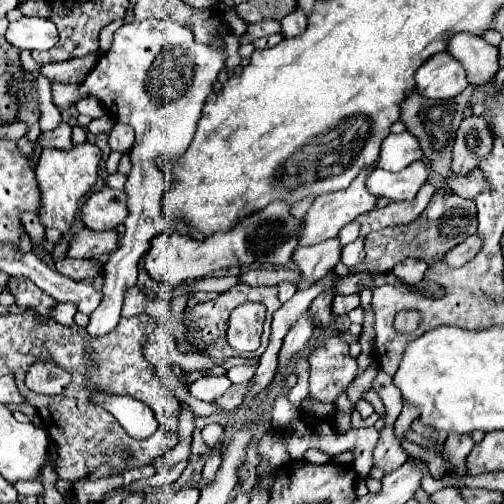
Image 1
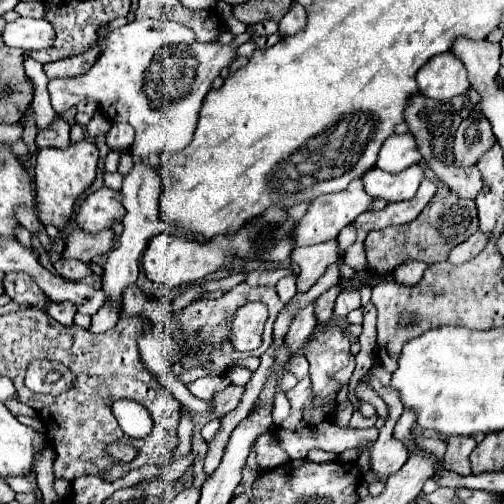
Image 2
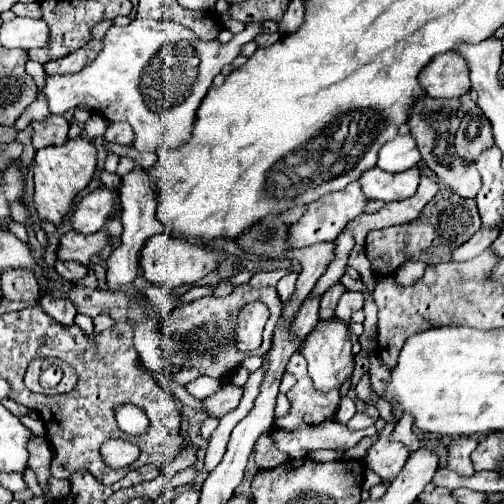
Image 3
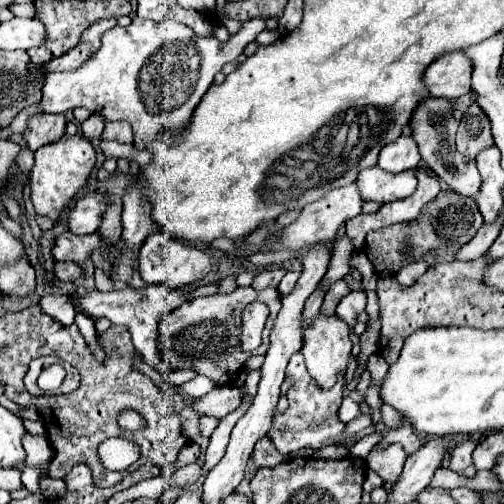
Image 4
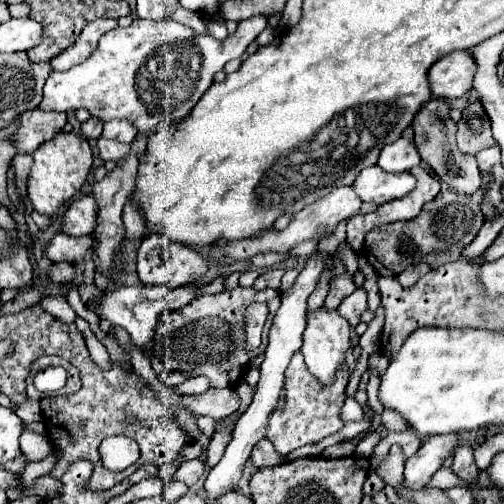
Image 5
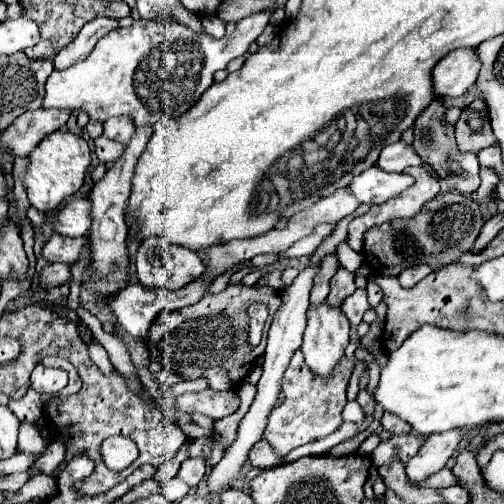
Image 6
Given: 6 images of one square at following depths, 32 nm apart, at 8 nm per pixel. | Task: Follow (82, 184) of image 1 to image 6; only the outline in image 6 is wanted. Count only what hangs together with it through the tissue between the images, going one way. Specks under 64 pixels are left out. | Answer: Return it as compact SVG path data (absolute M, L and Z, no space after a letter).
M72 132L50 134L30 154L30 166L24 174L24 184L30 204L44 214L54 212L64 200L68 200L76 190L80 190L88 166L90 166L90 148L82 136L76 136Z

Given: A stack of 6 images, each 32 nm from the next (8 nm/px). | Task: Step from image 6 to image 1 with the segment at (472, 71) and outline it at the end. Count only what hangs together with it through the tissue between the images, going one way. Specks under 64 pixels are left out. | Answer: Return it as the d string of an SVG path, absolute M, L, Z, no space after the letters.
M440 52L428 58L416 70L414 78L416 78L416 92L432 100L444 100L444 98L458 96L468 84L462 64L454 60L448 52Z

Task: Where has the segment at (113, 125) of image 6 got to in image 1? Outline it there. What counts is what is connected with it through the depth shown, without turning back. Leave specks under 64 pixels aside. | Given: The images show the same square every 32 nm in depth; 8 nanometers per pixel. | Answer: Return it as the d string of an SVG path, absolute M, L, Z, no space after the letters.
M116 122L112 132L108 134L108 144L112 150L116 150L120 154L128 154L134 144L134 130L128 124Z

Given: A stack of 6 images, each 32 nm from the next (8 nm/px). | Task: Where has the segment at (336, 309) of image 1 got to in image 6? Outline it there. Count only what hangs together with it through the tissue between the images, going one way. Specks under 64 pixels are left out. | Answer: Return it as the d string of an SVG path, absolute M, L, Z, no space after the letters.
M356 290L340 306L340 310L344 312L344 316L350 320L350 326L354 326L354 328L362 322L362 316L364 316L364 312L368 308L370 308L370 304L366 300L366 290Z

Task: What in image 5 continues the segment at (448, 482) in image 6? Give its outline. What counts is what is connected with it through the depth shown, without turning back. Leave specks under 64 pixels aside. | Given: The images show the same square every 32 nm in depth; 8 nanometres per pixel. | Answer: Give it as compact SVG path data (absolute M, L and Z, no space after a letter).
M440 468L432 480L428 482L428 486L432 488L442 488L442 490L448 490L448 488L456 488L456 486L464 486L464 480L460 480L460 476L456 476L450 468Z

